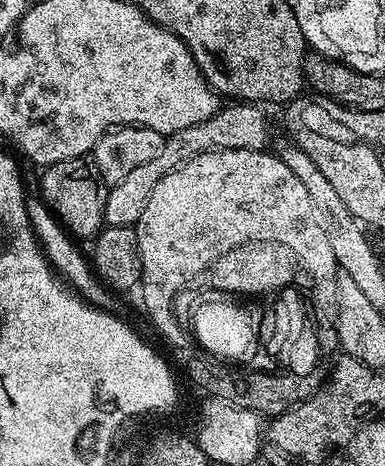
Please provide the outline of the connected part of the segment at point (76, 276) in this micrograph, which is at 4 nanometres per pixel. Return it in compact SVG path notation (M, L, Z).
M25 156L19 158L17 165L21 172L21 181L24 182L27 215L31 221L31 227L52 268L71 288L75 289L88 304L98 309L105 309L108 312L119 310L119 296L96 276L95 270L92 268L87 256L85 254L84 256L82 255L81 251L76 247L77 242L71 237L71 234L68 233L64 226L60 224L55 214L43 201L43 196L40 191L40 173L38 166L36 166L29 157Z

